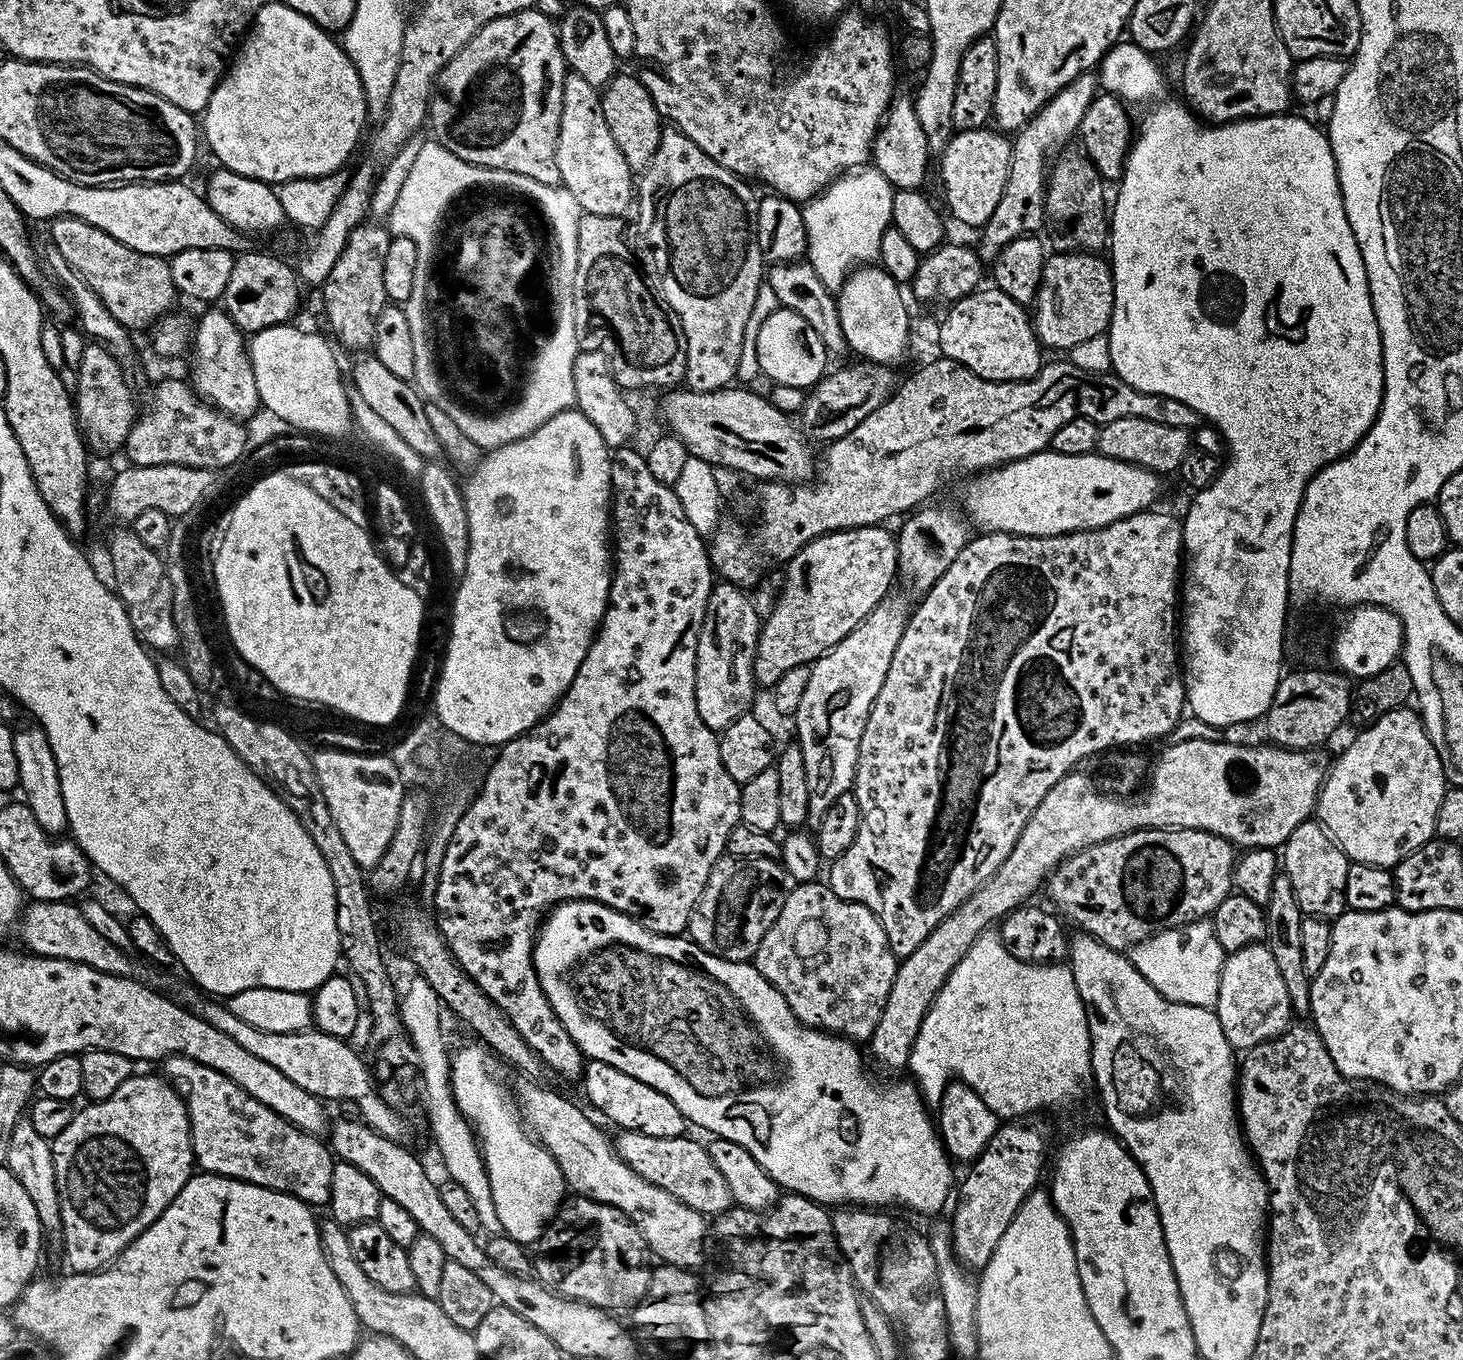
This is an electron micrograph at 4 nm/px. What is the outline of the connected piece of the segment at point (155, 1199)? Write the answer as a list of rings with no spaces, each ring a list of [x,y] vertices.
[[[132,1075],[110,1098],[85,1103],[85,1108],[73,1115],[70,1126],[50,1142],[61,1206],[59,1235],[64,1238],[64,1260],[73,1273],[99,1272],[111,1264],[131,1240],[164,1213],[194,1174],[188,1105],[161,1076]]]

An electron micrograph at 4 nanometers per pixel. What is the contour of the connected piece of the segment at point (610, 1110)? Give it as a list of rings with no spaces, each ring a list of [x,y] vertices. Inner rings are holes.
[[[588,1060],[582,1068],[584,1092],[588,1100],[608,1120],[613,1120],[620,1130],[641,1132],[658,1138],[674,1138],[685,1135],[686,1121],[684,1115],[654,1086],[646,1086],[646,1082],[638,1082],[630,1074],[618,1070],[601,1060]]]

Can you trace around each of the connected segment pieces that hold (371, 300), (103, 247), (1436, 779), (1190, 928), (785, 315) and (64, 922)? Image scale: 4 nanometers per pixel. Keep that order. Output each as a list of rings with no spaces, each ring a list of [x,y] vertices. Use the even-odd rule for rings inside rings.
[[[365,222],[352,231],[346,246],[342,250],[342,254],[338,254],[338,262],[334,262],[334,270],[330,270],[330,274],[322,286],[322,293],[324,292],[324,316],[328,319],[333,334],[336,335],[337,341],[335,340],[335,343],[337,345],[339,345],[338,343],[345,344],[348,348],[364,348],[360,350],[368,350],[373,347],[376,339],[378,314],[382,314],[384,307],[390,303],[382,273],[386,270],[386,250],[390,250],[392,236],[383,223],[372,223],[376,224]]]
[[[58,216],[51,221],[50,228],[50,243],[58,248],[70,267],[101,299],[106,310],[122,327],[129,330],[148,330],[173,311],[172,303],[178,300],[178,293],[172,284],[170,266],[165,257],[130,250],[130,246],[110,238],[106,230],[98,230],[98,226],[90,226],[78,218]]]
[[[1412,706],[1390,710],[1365,728],[1368,729],[1327,769],[1314,816],[1349,861],[1395,866],[1436,836],[1436,819],[1446,791],[1442,752],[1429,738],[1419,711]]]
[[[1193,922],[1182,924],[1178,930],[1165,928],[1143,941],[1142,946],[1135,949],[1134,963],[1139,972],[1159,988],[1162,996],[1169,1000],[1176,1000],[1179,1004],[1203,1004],[1205,1006],[1215,1005],[1216,990],[1218,987],[1218,973],[1224,966],[1226,959],[1225,949],[1221,948],[1220,941],[1216,939],[1216,929],[1208,922]]]
[[[779,306],[769,314],[758,330],[756,353],[761,373],[765,377],[768,375],[773,385],[815,386],[829,367],[830,353],[824,348],[822,338],[818,338],[810,322],[806,322],[802,314]]]
[[[49,900],[32,902],[23,909],[18,920],[20,936],[29,953],[54,960],[69,960],[75,964],[85,964],[99,972],[108,972],[112,976],[128,976],[132,964],[128,961],[128,952],[118,945],[111,944],[102,934],[94,930],[83,917],[81,909],[72,902]]]

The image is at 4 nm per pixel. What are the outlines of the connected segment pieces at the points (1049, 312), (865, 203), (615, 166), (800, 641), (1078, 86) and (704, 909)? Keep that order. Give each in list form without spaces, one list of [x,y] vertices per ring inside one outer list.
[[[1058,252],[1045,259],[1040,275],[1040,288],[1034,301],[1036,339],[1045,349],[1071,350],[1078,346],[1078,342],[1087,342],[1095,336],[1105,335],[1113,310],[1112,270],[1103,255],[1091,252]]]
[[[864,166],[837,176],[823,192],[803,205],[808,239],[806,259],[810,266],[814,266],[818,278],[822,278],[827,288],[839,289],[849,277],[855,260],[863,258],[864,228],[883,230],[891,225],[893,191],[892,184],[876,167]]]
[[[569,71],[562,86],[562,122],[558,130],[556,161],[560,184],[574,198],[578,198],[581,209],[587,214],[599,216],[624,216],[628,203],[634,200],[634,170],[622,158],[606,118],[602,118],[600,92],[586,78]]]
[[[871,524],[865,528],[851,528],[850,530],[841,530],[841,532],[831,532],[825,536],[814,538],[809,544],[802,546],[802,550],[798,550],[798,554],[794,554],[786,561],[785,568],[788,569],[784,572],[784,589],[781,590],[780,597],[777,598],[776,605],[772,608],[772,613],[763,617],[760,625],[760,637],[756,643],[756,653],[752,663],[752,678],[759,687],[761,684],[767,690],[772,690],[788,670],[804,664],[811,665],[819,656],[823,656],[838,642],[842,642],[842,638],[846,638],[846,634],[850,634],[850,630],[854,630],[860,625],[884,601],[885,596],[893,591],[892,579],[895,581],[898,576],[896,571],[896,538],[891,531],[888,533],[886,529],[887,527]]]
[[[1083,72],[1074,82],[1070,82],[1054,98],[1050,98],[1036,112],[1035,116],[1015,133],[1010,154],[1010,174],[1006,178],[1006,190],[994,214],[984,227],[979,229],[981,248],[978,255],[981,261],[991,262],[996,259],[1000,248],[1014,242],[1020,236],[1031,236],[1045,227],[1044,190],[1048,183],[1050,156],[1048,152],[1059,151],[1065,147],[1064,142],[1075,137],[1080,131],[1082,114],[1086,114],[1086,106],[1098,94],[1098,80],[1092,72]]]
[[[721,855],[708,876],[688,918],[687,935],[712,956],[748,962],[753,959],[770,926],[778,918],[786,895],[786,873],[775,859]]]

